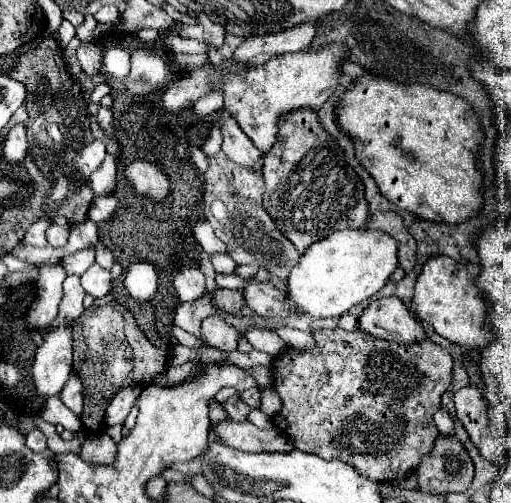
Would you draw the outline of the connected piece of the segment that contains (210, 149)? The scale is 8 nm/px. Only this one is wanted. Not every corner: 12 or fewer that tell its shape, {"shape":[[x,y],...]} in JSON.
{"shape":[[222,130],[210,136],[202,152],[214,156],[222,146]]}

